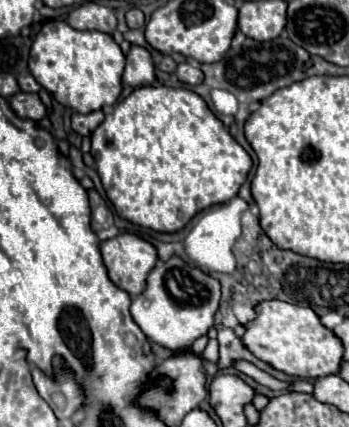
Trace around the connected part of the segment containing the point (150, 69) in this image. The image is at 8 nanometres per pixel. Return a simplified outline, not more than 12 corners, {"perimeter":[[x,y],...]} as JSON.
{"perimeter":[[132,46],[122,82],[154,84],[154,64],[146,48]]}

